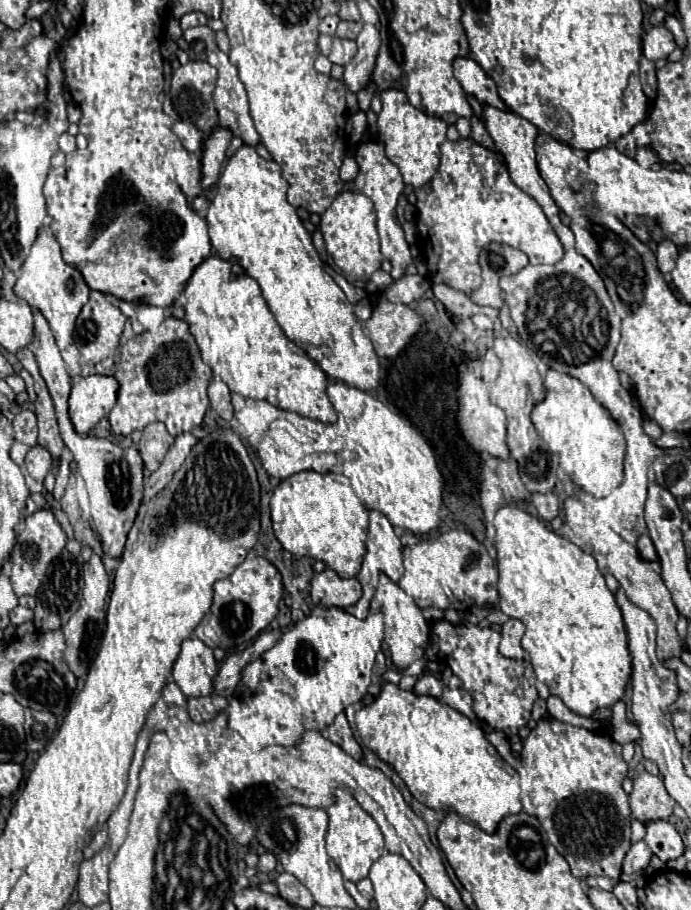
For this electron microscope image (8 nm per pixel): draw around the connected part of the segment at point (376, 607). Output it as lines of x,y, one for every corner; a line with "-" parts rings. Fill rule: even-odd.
384,573
380,575
380,581
378,581
378,587
376,587
374,599
372,599
372,603
370,603
370,611
384,615
384,625
386,625
384,643
388,645
392,663
396,665
398,671
408,669
416,659
422,659
422,657
424,657
424,645
426,645
426,641
428,641
430,627
428,627
428,623
426,623
426,619
424,619
420,607
414,603
414,599
408,597
408,595
406,595
396,583
392,583

